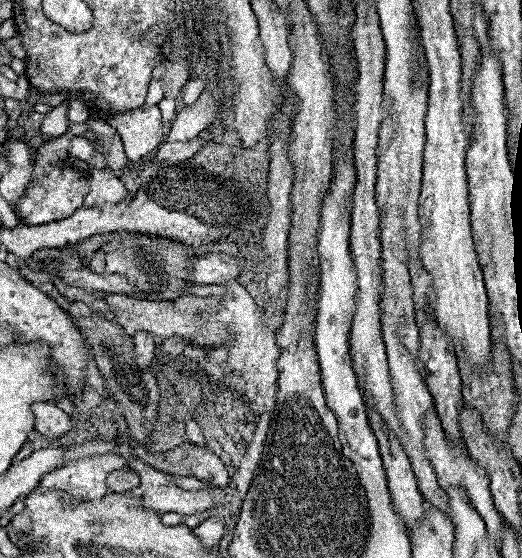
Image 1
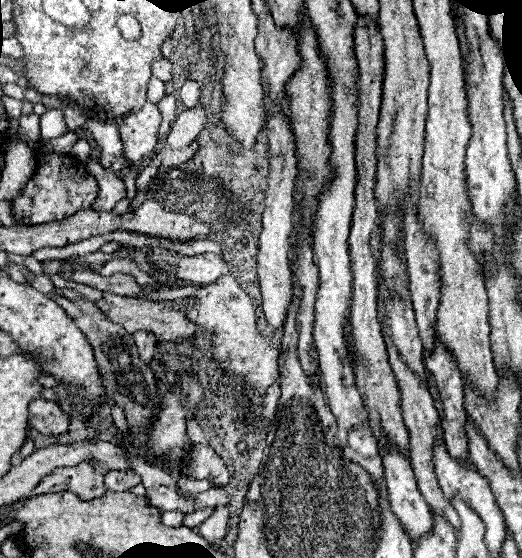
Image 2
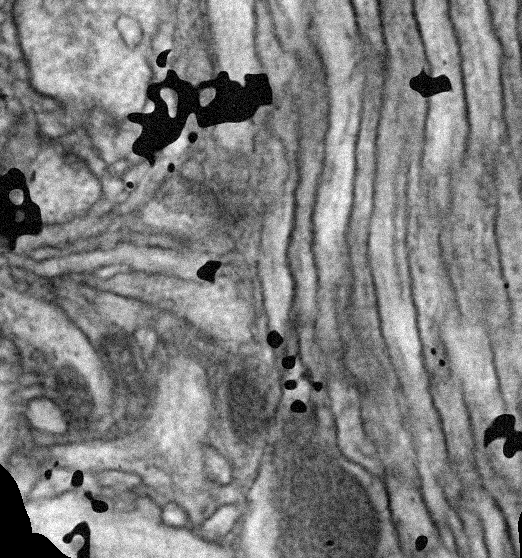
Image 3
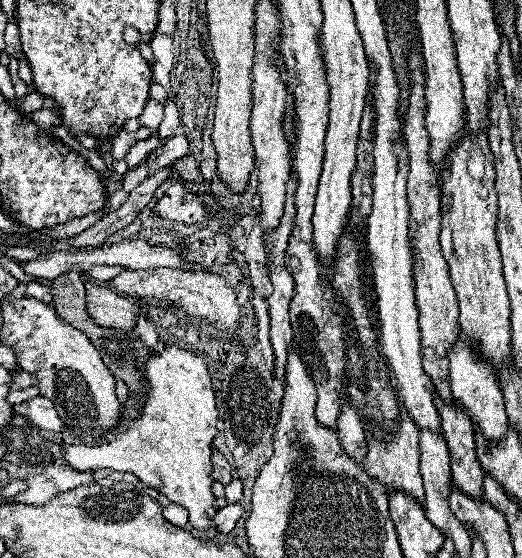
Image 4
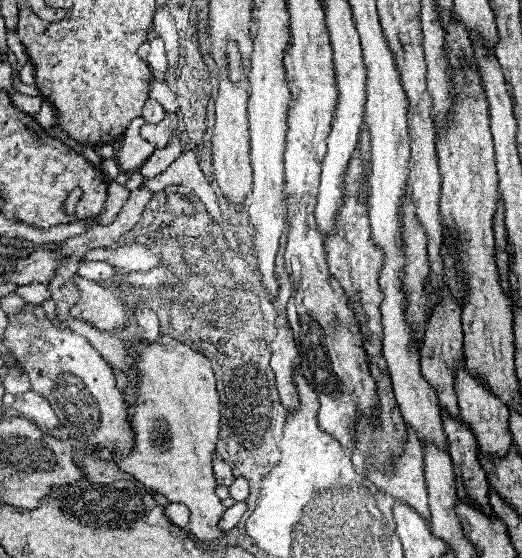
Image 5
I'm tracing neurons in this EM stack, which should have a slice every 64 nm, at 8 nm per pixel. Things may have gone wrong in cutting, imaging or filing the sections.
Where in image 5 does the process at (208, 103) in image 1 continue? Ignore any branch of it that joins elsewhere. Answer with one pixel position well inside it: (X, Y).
(157, 165)

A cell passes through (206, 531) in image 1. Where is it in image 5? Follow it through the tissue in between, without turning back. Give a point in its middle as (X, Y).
(232, 517)

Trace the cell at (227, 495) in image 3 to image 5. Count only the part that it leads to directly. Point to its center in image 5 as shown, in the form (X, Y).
(240, 491)

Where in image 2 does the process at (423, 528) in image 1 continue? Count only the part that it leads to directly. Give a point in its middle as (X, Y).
(436, 556)

